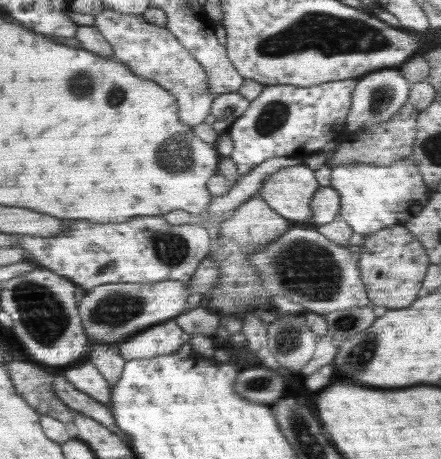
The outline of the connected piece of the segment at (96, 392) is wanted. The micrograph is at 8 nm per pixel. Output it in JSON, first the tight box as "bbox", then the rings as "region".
{"bbox":[64,359,111,404],"region":[[[82,359],[67,366],[64,377],[80,392],[88,394],[102,404],[109,404],[111,399],[111,386],[104,376],[90,361]]]}

